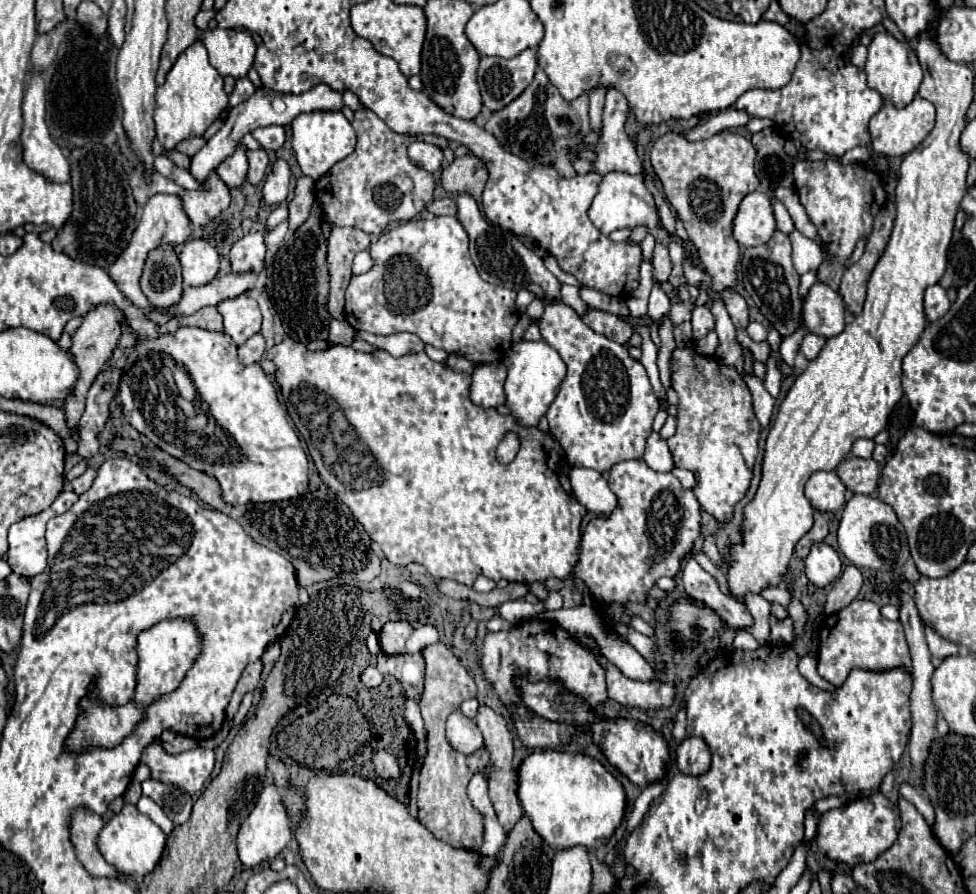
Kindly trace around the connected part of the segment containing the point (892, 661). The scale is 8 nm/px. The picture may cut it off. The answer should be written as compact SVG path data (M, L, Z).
M855 599L839 613L825 617L825 623L821 627L821 649L817 661L819 675L831 685L841 687L855 667L875 673L891 669L903 669L911 673L911 657L903 635L903 625L899 621L885 619L879 605L875 605L873 601Z

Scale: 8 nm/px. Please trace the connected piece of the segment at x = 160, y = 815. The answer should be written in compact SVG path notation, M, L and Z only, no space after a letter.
M141 797L139 803L137 803L137 809L139 809L143 815L147 815L153 823L157 823L165 835L169 835L169 833L173 831L173 823L171 823L171 819L163 813L163 809L161 809L153 799L149 799L149 797Z

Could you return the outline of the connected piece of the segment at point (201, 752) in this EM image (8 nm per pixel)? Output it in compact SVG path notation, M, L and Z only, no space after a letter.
M153 741L145 747L141 761L149 765L153 779L173 783L193 795L209 779L215 765L215 753L197 746L190 752L167 755L161 743Z

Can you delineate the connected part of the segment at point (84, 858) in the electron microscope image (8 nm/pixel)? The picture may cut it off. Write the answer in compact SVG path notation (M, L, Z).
M77 807L71 815L71 843L75 847L77 859L83 863L83 867L95 875L95 877L117 877L117 869L101 857L97 851L97 835L103 827L101 815L93 813L91 809Z

